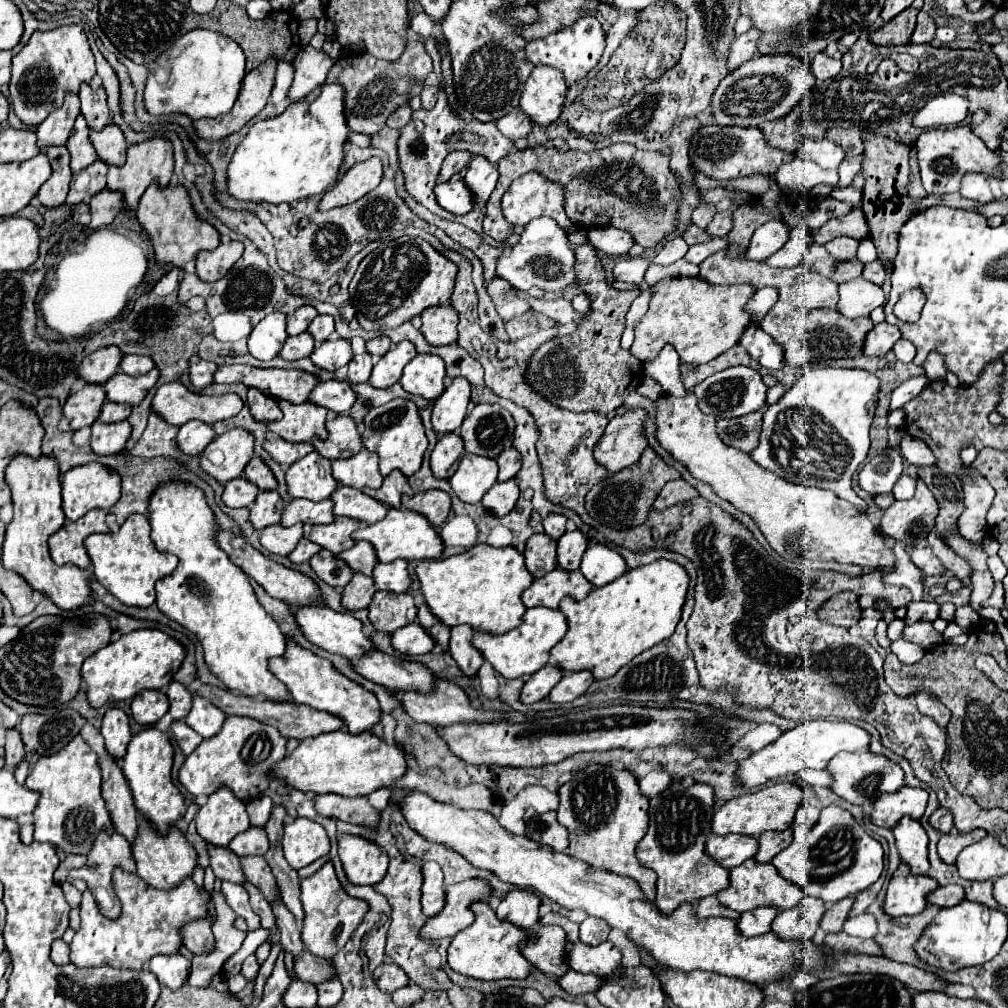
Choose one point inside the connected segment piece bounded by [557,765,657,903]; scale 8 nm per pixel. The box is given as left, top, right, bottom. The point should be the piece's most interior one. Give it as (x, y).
(602, 808)

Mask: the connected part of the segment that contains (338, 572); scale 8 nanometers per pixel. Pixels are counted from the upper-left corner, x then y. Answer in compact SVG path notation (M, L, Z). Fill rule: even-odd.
M325 549L315 553L309 559L309 565L315 571L315 575L331 587L345 587L347 581L351 581L351 577L353 577L351 569L347 569L347 565L343 565L343 561L335 561L333 553L327 553Z

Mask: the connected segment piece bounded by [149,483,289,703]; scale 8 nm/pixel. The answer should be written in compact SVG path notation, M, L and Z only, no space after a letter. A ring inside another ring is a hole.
M167 483L159 485L157 493L153 493L149 501L149 523L151 523L151 539L155 547L163 553L173 553L179 557L179 565L171 577L165 577L163 581L157 581L157 607L163 615L167 615L171 621L177 621L185 629L189 629L203 647L203 659L207 669L225 683L229 691L239 691L247 697L263 695L267 701L285 703L289 701L287 687L269 671L267 663L275 655L283 655L287 649L285 635L281 633L279 625L273 621L269 613L259 605L251 585L249 577L229 561L229 557L215 545L215 529L217 523L213 519L213 511L205 503L203 491L187 485L187 483Z

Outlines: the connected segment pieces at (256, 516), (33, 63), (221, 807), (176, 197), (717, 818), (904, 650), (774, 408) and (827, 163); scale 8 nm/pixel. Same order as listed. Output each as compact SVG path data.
M277 491L259 493L255 503L249 509L249 521L257 531L265 529L273 523L279 523L283 509L285 509L285 503L283 503L283 499L279 497Z
M81 25L57 27L51 31L35 31L29 43L13 57L9 101L15 115L27 127L37 127L51 111L63 105L67 93L77 93L81 83L89 83L95 75L95 59Z
M229 789L215 791L199 809L195 823L197 833L205 839L205 843L215 847L227 847L235 835L251 827L245 803L239 801Z
M151 185L141 201L139 201L139 209L137 209L137 221L143 227L143 231L149 235L153 249L155 249L155 261L165 265L171 263L173 267L183 269L189 261L193 261L197 257L199 251L211 251L219 245L221 237L217 233L217 229L209 223L203 223L197 219L189 195L185 191L185 187L175 187L175 189L159 189L159 185Z
M777 783L771 787L765 787L757 793L747 793L747 795L735 797L713 813L711 833L715 833L715 835L739 833L739 835L757 837L765 831L785 831L793 825L795 811L803 803L803 799L805 799L805 795L797 783Z
M903 639L891 643L891 651L893 651L893 653L897 655L897 659L899 659L901 663L905 663L905 665L919 663L921 657L925 655L925 651L919 649L919 645L915 645L915 643L907 643L907 641L903 641Z
M811 367L811 369L803 369L803 375L795 381L795 385L785 391L785 395L767 409L765 417L763 417L763 431L759 437L759 445L757 449L751 453L751 459L761 465L767 471L773 471L779 477L787 477L787 473L777 465L773 447L769 437L773 435L773 427L775 427L775 419L779 413L788 409L796 408L798 411L804 409L813 409L817 415L821 415L821 419L825 423L829 423L833 427L833 431L845 441L845 445L849 447L849 461L845 465L843 471L839 471L839 475L835 479L829 479L829 489L835 491L841 499L851 501L859 511L865 513L867 505L863 499L859 499L855 495L855 491L851 489L853 483L853 475L855 471L863 465L867 451L869 451L869 427L873 421L873 413L877 407L877 393L879 393L879 379L873 373L861 371L861 369L839 369L839 367Z
M807 137L803 141L803 147L797 153L801 157L809 157L823 169L837 169L845 157L845 153L839 145L835 145L829 139L819 139L819 137Z

